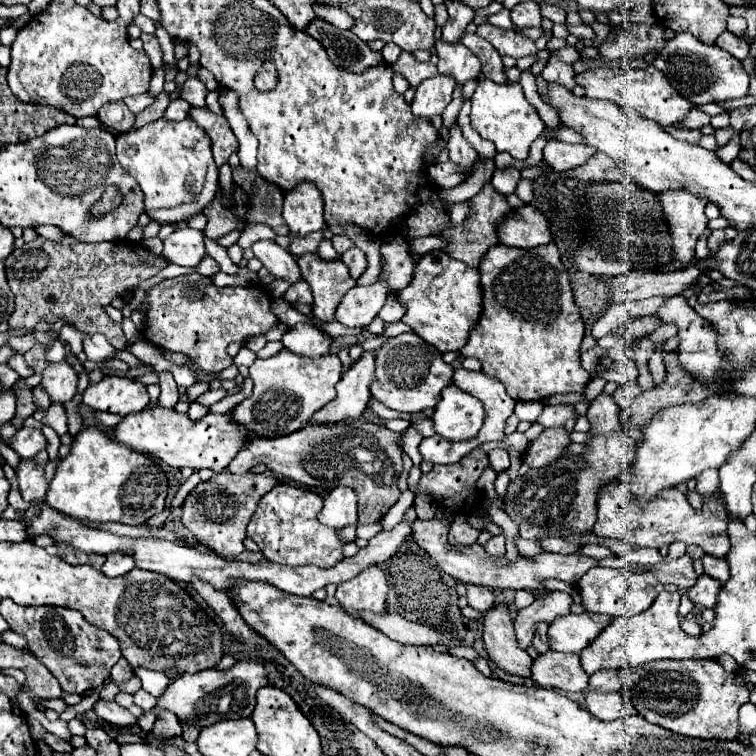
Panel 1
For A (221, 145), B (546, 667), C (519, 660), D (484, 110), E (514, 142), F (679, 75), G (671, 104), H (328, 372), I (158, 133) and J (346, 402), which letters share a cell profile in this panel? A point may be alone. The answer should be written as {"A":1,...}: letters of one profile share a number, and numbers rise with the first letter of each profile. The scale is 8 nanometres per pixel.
{"A":1,"B":2,"C":3,"D":4,"E":4,"F":5,"G":6,"H":7,"I":8,"J":9}

